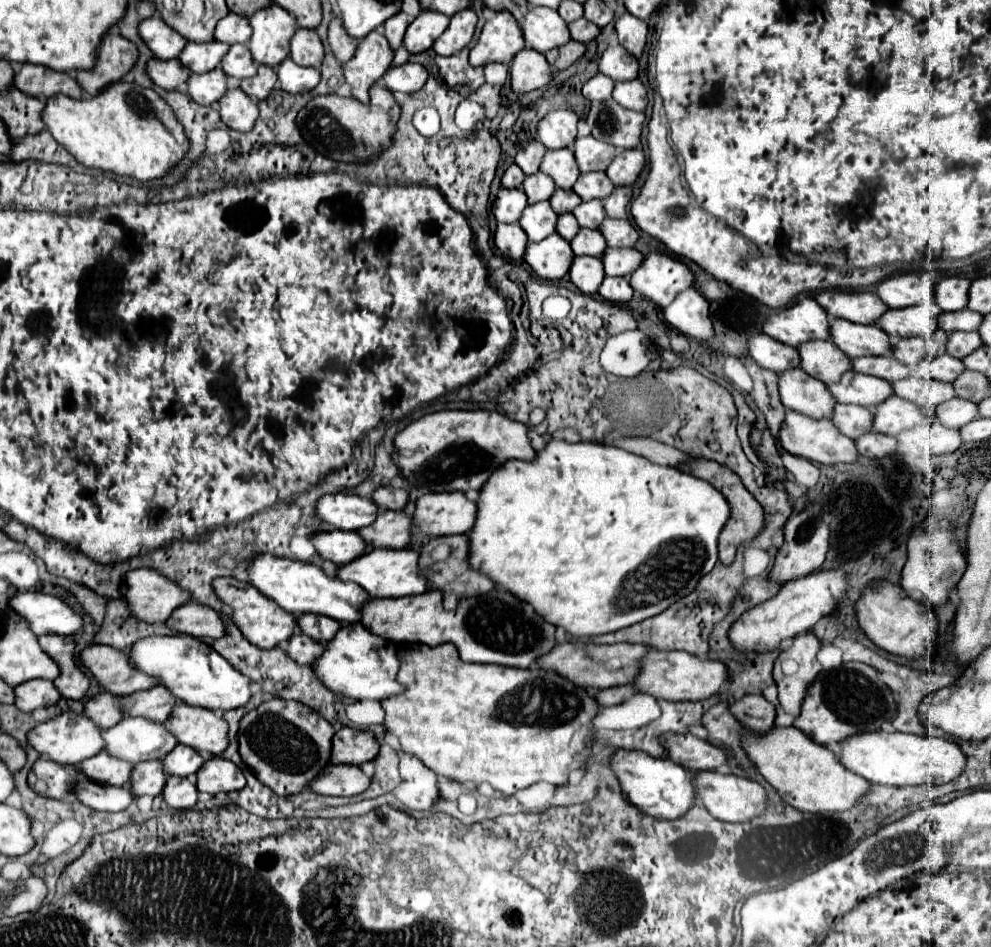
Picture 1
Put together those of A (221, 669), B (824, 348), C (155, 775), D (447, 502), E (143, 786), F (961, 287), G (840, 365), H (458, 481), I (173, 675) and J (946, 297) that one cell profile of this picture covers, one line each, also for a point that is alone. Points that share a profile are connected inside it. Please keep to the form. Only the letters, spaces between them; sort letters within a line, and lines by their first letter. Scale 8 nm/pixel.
A I
B G
C E
D
F J
H

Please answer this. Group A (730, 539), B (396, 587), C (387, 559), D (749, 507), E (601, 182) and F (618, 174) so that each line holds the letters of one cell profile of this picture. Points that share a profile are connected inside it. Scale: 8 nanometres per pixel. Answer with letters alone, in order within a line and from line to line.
A D
B C
E
F

